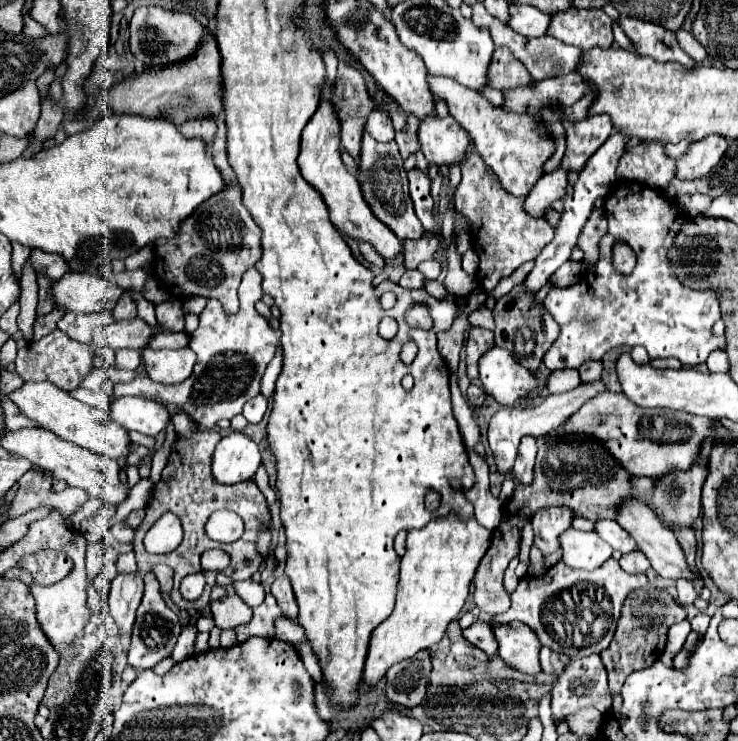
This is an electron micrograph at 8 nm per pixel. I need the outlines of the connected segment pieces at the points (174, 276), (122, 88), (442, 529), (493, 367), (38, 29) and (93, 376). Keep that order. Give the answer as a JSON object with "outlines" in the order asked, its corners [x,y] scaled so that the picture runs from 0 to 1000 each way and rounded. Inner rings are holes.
{"outlines":[[[[306,250],[301,260],[276,271],[249,301],[244,301],[238,320],[211,325],[209,374],[222,385],[230,401],[290,401],[304,412],[306,422],[320,422],[325,374],[355,347],[352,317],[352,306],[328,277],[325,252]]],[[[290,50],[274,58],[263,77],[241,88],[228,88],[222,93],[195,93],[192,101],[179,101],[165,107],[152,120],[146,120],[136,139],[144,139],[154,152],[179,152],[198,158],[230,161],[244,169],[255,161],[268,158],[295,158],[301,152],[301,101],[298,101],[298,72]]],[[[615,690],[583,703],[566,717],[553,717],[550,746],[542,760],[545,773],[539,784],[537,819],[531,830],[504,852],[493,897],[496,922],[509,924],[534,895],[542,895],[599,862],[604,846],[621,833],[631,814],[637,784],[642,781],[653,749],[664,738],[664,727],[667,719],[642,698],[623,700]]],[[[669,468],[659,479],[653,479],[653,484],[650,484],[650,514],[653,514],[653,520],[664,536],[669,536],[675,544],[688,547],[688,549],[694,549],[702,538],[718,536],[718,530],[724,530],[732,522],[726,503],[713,501],[713,495],[707,495],[696,484],[696,479],[691,479],[691,474],[678,471],[678,468]]],[[[38,20],[38,23],[33,23],[33,45],[43,47],[43,50],[57,50],[57,47],[65,47],[65,42],[62,42],[54,31],[49,31],[41,20]]],[[[127,498],[122,506],[117,506],[117,511],[111,514],[108,522],[114,525],[133,525],[144,511],[144,498]]]]}

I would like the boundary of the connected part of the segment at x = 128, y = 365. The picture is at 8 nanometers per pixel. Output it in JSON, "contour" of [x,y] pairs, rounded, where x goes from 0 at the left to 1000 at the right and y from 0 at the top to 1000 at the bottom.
{"contour":[[[180,471],[157,474],[157,495],[160,498],[186,498],[191,487],[191,476]]]}

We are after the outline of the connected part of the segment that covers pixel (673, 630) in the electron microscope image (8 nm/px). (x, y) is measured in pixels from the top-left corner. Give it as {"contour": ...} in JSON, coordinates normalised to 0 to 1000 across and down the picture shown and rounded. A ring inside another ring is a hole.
{"contour":[[[921,838],[921,841],[916,841],[916,843],[908,846],[902,879],[900,879],[900,884],[897,884],[897,892],[900,892],[902,897],[911,897],[911,881],[919,879],[919,876],[924,876],[932,854],[935,854],[935,838]]]}

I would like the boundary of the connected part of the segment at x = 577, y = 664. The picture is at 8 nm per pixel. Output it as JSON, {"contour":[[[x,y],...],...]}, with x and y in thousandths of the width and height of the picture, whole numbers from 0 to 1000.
{"contour":[[[797,884],[786,889],[775,889],[767,895],[764,906],[756,911],[748,930],[748,968],[762,973],[764,968],[780,962],[789,954],[808,954],[813,962],[824,962],[829,957],[829,938],[824,930],[821,900],[816,900],[813,884]]]}

